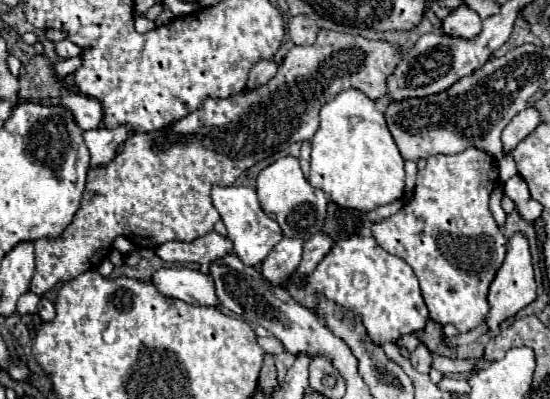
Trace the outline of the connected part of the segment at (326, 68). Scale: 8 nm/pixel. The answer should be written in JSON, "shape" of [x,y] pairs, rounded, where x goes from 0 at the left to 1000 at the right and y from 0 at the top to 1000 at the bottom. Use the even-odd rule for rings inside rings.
{"shape":[[[582,75],[578,100],[567,115],[535,115],[520,140],[502,190],[469,221],[444,221],[415,246],[375,246],[367,266],[342,291],[313,306],[309,316],[280,331],[244,331],[225,371],[193,411],[160,431],[160,456],[149,496],[149,521],[135,541],[131,561],[105,596],[73,596],[65,617],[65,687],[55,712],[55,732],[80,742],[105,707],[135,702],[156,677],[178,672],[204,627],[211,591],[229,591],[247,622],[287,622],[309,602],[349,607],[360,591],[378,586],[400,536],[385,516],[382,471],[389,461],[418,466],[425,451],[465,406],[509,381],[535,356],[564,351],[578,321],[578,281],[618,231],[647,221],[669,246],[687,251],[702,241],[702,195],[716,180],[727,135],[705,105],[676,105],[647,85]]]}

